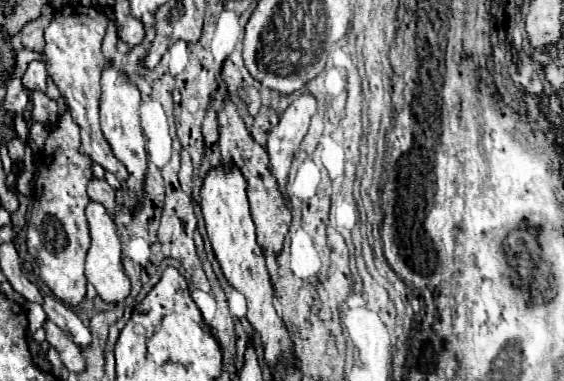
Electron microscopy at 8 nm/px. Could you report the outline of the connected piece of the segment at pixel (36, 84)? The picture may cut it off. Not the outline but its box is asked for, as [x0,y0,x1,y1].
[23,61,47,91]

